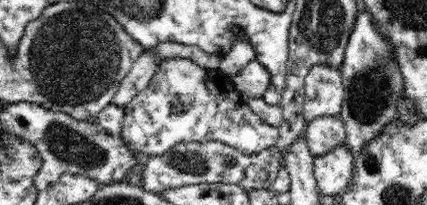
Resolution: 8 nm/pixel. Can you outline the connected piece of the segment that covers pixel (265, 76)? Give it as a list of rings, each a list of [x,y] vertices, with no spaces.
[[[258,60],[251,61],[238,73],[228,74],[234,90],[243,101],[248,98],[262,98],[270,85],[270,72]]]

